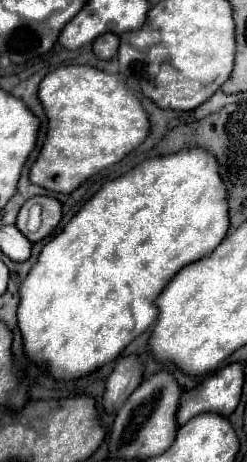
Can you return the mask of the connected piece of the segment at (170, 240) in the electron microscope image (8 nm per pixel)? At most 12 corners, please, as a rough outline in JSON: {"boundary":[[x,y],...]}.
{"boundary":[[205,148],[83,204],[21,286],[59,380],[115,360],[227,234]]}

